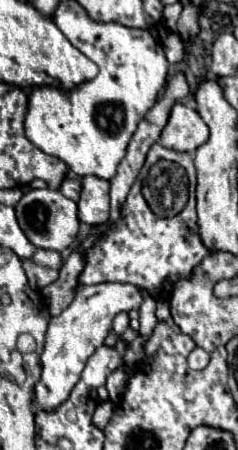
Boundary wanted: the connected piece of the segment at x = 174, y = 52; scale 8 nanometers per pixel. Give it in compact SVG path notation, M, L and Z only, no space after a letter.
M169 32L169 34L167 34L167 38L163 40L163 48L165 48L165 56L167 56L167 60L169 60L171 64L181 62L181 60L183 60L183 56L185 56L183 42L181 42L181 40L179 40L179 36L177 36L177 34L173 34L173 32Z

